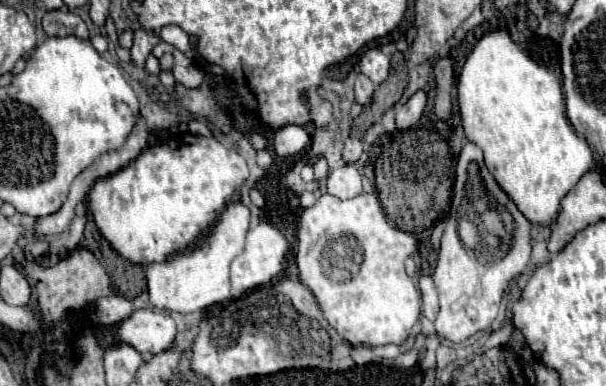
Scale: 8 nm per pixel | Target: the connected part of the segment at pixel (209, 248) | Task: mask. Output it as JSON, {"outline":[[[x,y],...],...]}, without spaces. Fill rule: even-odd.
{"outline":[[[240,199],[230,201],[198,247],[194,247],[192,251],[184,251],[178,257],[170,257],[162,263],[148,265],[146,279],[148,279],[150,303],[156,309],[192,313],[210,307],[214,303],[228,301],[230,299],[228,267],[230,261],[244,249],[244,237],[248,233],[248,225],[250,225],[250,209]]]}

